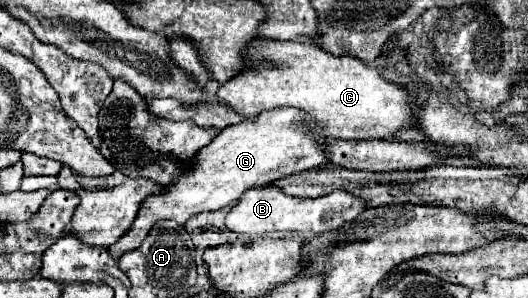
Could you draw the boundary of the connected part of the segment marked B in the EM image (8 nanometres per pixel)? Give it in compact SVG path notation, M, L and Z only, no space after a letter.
M262 187L262 189L250 189L246 195L242 195L236 205L226 215L226 227L228 231L246 233L246 235L262 235L272 231L288 231L298 235L318 235L330 229L342 227L346 221L354 221L358 213L362 213L366 207L358 203L352 195L346 195L346 191L334 191L334 195L324 195L318 199L294 199L278 187Z

